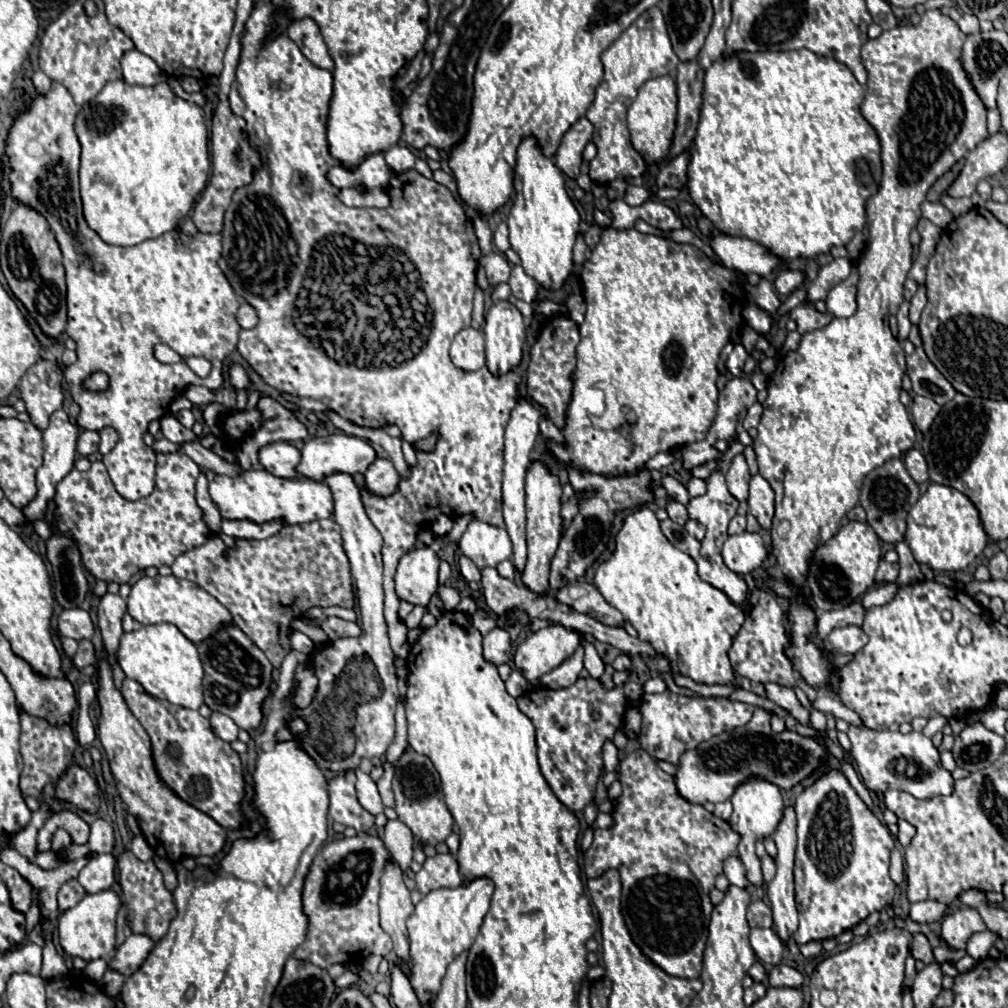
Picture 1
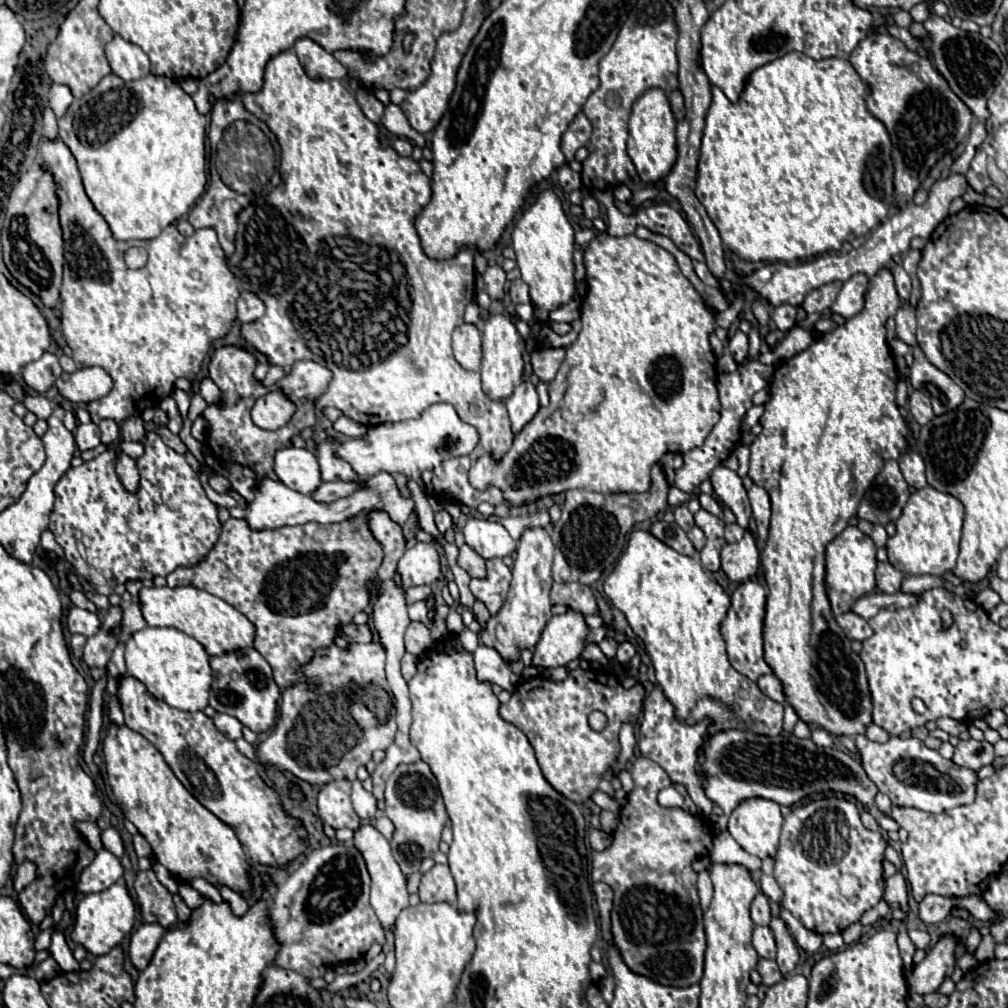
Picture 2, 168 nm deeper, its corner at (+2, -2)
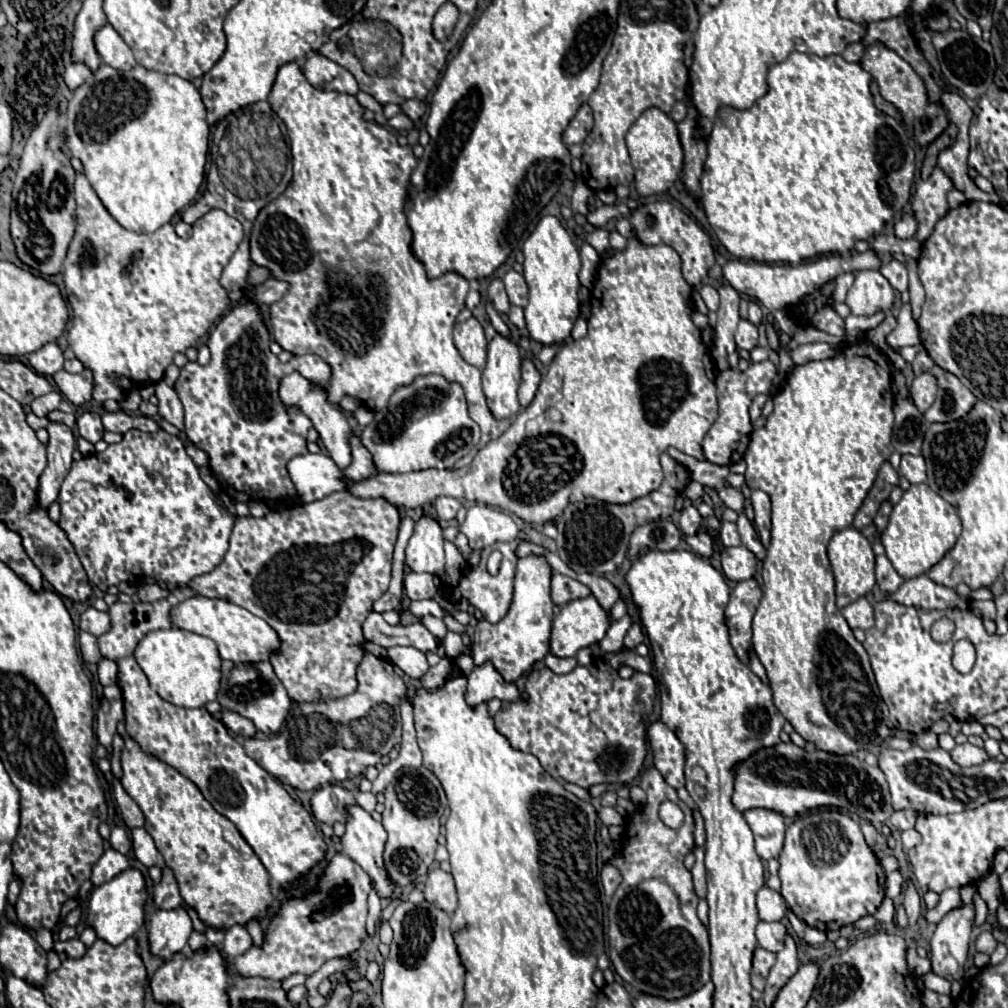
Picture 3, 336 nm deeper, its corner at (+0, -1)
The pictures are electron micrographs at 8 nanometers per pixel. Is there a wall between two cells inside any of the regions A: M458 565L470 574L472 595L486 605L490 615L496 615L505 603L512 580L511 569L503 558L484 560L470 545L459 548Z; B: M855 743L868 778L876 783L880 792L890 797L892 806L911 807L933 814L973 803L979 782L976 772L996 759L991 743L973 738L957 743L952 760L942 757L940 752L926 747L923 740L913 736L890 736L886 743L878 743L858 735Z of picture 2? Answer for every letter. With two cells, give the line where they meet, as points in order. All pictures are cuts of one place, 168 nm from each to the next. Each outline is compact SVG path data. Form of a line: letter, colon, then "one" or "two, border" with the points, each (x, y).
A: two, border (485, 560), (485, 574), (482, 577), (472, 578)
B: two, border (951, 760), (960, 766), (966, 766), (976, 771)

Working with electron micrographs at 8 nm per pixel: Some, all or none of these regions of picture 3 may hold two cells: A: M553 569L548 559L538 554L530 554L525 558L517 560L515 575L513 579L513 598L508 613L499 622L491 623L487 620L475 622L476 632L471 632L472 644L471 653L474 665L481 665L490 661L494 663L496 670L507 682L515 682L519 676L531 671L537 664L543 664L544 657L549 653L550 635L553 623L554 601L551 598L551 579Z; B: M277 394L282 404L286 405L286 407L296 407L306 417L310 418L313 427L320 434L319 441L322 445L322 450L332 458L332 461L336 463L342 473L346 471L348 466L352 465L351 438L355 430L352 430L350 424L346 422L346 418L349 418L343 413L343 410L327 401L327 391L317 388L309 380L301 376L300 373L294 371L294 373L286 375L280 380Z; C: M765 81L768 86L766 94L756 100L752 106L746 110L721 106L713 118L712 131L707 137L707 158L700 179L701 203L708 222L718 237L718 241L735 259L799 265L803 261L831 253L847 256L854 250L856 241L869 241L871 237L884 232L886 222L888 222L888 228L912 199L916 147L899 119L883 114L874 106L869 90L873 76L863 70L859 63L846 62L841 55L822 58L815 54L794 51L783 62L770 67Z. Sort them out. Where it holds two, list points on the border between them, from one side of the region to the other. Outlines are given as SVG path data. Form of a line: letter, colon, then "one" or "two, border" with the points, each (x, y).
A: one
B: one
C: one

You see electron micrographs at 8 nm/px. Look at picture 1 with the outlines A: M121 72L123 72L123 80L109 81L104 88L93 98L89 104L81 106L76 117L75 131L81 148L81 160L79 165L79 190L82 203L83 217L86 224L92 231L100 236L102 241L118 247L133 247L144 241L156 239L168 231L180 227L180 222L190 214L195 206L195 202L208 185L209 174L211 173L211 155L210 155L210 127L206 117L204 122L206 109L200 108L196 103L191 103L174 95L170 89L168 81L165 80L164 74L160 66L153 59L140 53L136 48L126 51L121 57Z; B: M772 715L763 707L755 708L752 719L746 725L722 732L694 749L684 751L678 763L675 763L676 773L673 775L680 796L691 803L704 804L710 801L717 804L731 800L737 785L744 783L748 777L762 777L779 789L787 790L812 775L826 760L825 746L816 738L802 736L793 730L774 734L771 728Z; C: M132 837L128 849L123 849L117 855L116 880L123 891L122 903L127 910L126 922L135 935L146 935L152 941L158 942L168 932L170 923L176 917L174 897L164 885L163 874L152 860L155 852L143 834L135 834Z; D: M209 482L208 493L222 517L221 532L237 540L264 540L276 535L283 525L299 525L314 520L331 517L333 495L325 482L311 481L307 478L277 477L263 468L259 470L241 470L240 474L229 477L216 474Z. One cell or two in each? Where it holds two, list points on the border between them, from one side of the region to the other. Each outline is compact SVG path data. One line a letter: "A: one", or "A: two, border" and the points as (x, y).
A: two, border (123, 80), (130, 84), (140, 85), (153, 85), (164, 80)
B: one
C: two, border (127, 849), (141, 860), (151, 860)
D: two, border (222, 520), (228, 518), (252, 520), (262, 523), (276, 519), (282, 525)

